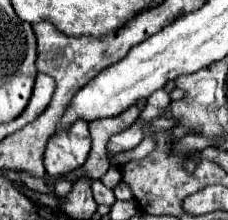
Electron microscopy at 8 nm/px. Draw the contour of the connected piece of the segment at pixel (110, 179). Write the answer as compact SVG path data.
M114 166L110 167L101 181L106 187L113 190L121 181L121 172L119 171L119 168Z

